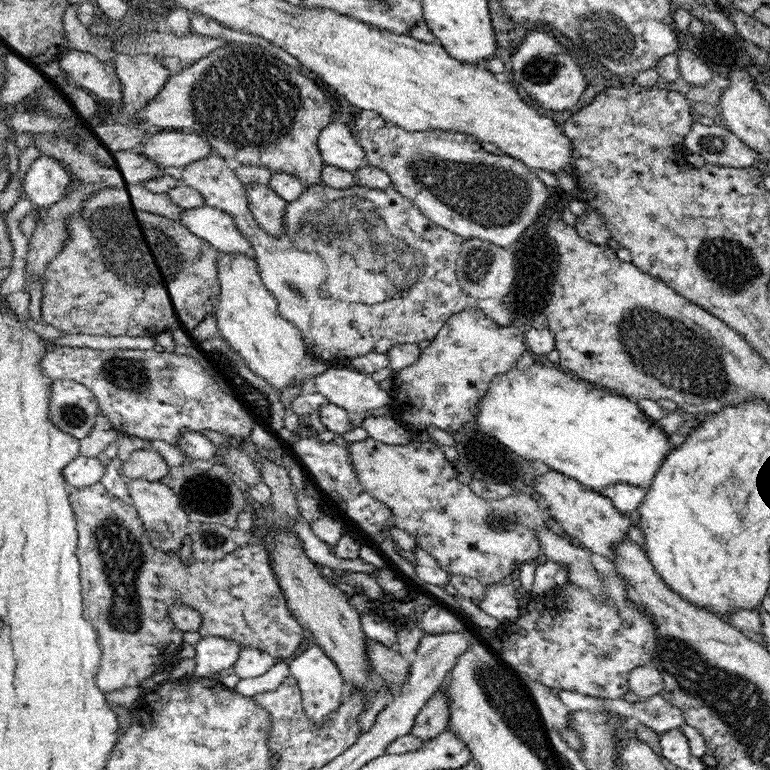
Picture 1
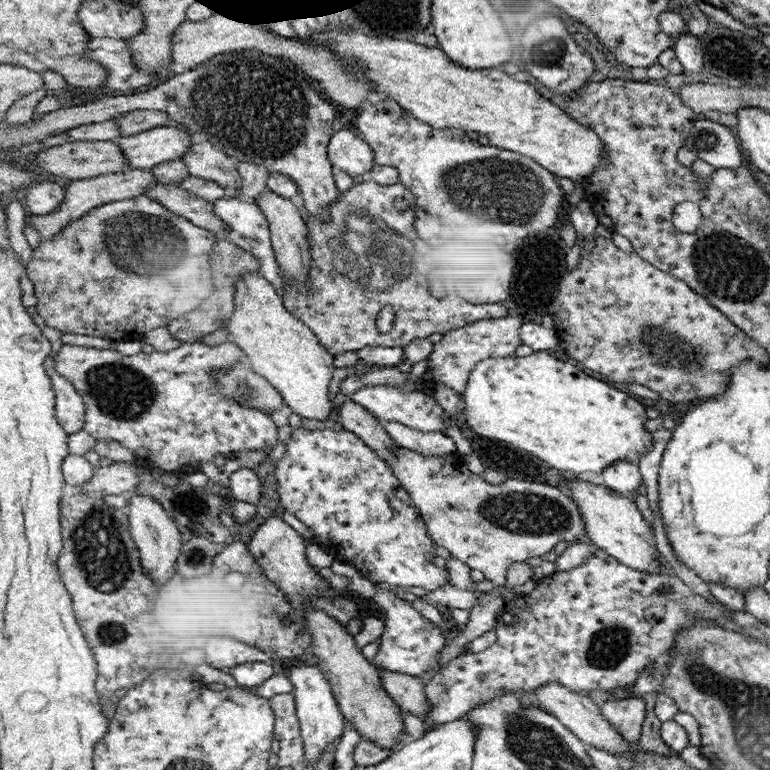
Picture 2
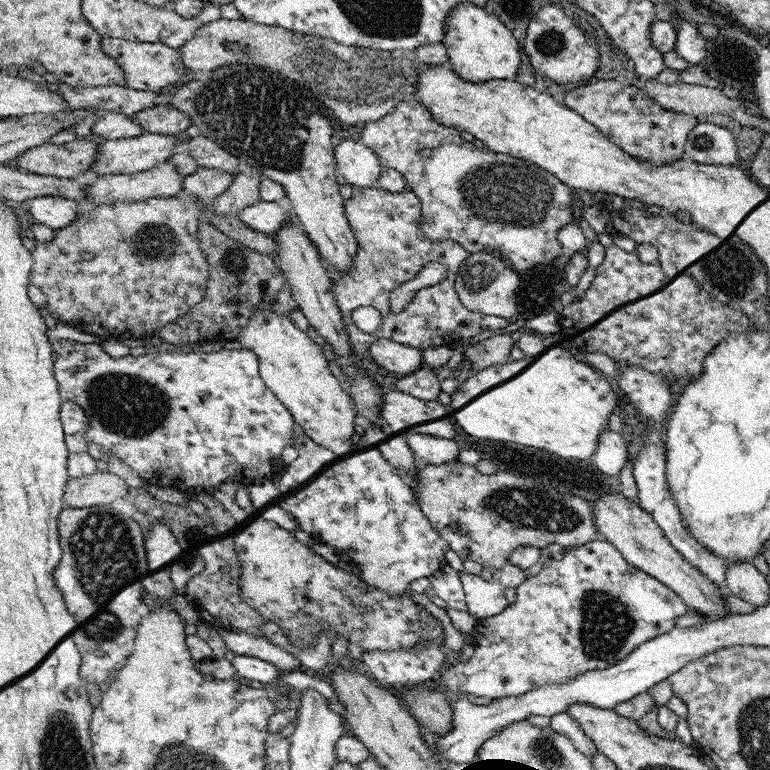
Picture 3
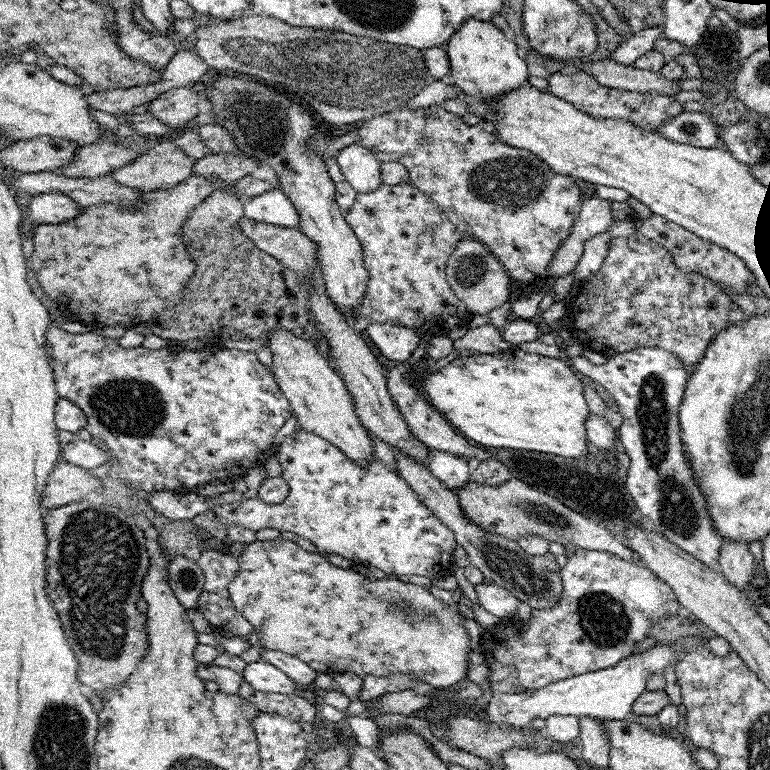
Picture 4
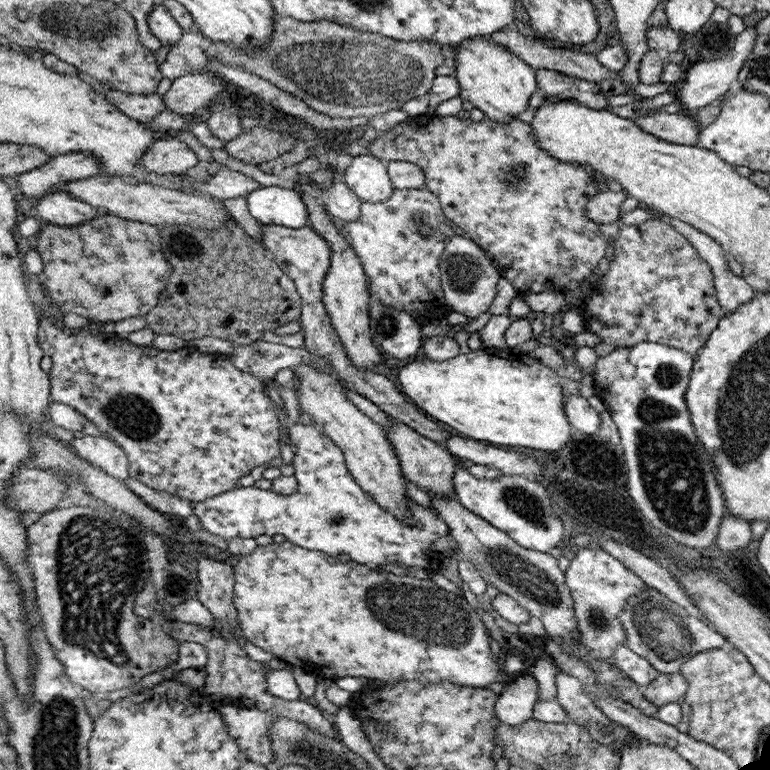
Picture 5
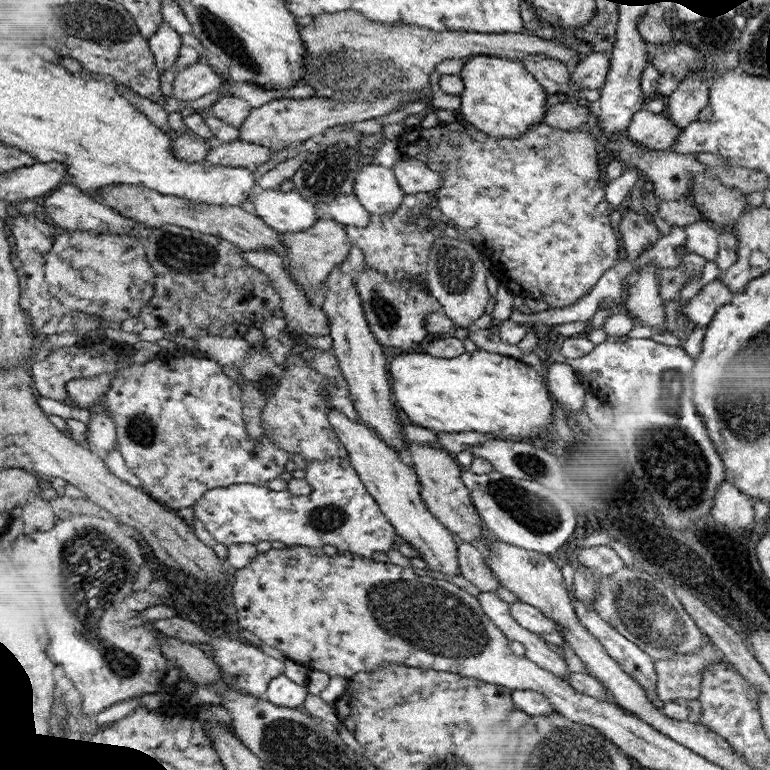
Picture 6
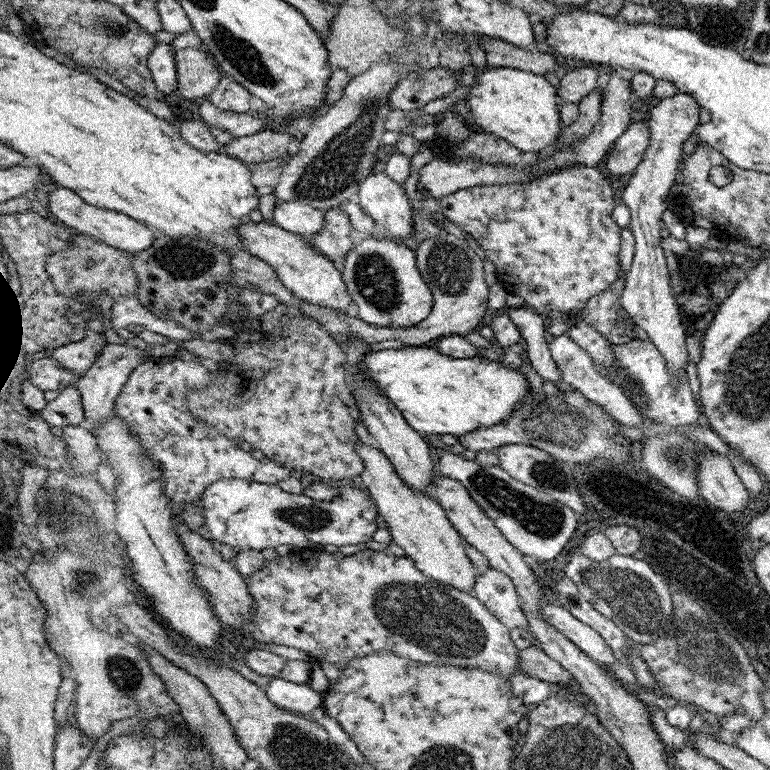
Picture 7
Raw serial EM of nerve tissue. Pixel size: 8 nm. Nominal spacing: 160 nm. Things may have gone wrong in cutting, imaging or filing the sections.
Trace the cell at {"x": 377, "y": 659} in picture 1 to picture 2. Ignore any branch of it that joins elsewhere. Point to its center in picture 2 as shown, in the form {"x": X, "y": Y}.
{"x": 409, "y": 691}

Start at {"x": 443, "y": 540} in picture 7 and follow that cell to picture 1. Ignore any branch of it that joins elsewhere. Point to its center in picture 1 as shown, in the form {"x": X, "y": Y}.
{"x": 249, "y": 317}

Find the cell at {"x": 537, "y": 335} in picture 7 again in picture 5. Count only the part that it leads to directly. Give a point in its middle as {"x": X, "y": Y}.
{"x": 582, "y": 417}

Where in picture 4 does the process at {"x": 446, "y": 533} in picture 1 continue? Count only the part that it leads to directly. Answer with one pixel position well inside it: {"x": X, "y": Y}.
{"x": 513, "y": 509}

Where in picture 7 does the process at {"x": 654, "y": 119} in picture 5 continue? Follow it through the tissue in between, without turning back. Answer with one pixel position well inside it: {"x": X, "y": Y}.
{"x": 628, "y": 155}

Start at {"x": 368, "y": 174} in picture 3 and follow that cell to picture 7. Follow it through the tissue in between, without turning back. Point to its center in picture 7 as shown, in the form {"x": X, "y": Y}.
{"x": 382, "y": 197}

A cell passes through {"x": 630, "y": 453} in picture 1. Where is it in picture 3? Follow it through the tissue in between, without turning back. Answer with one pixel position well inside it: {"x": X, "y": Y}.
{"x": 533, "y": 392}

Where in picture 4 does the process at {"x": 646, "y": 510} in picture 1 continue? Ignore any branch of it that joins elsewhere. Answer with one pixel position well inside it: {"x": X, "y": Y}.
{"x": 767, "y": 413}

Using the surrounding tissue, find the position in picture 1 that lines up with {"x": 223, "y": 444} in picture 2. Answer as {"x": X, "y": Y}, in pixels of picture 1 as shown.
{"x": 235, "y": 435}

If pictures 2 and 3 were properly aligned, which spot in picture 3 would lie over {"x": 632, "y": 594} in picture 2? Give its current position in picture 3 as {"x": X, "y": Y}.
{"x": 629, "y": 589}

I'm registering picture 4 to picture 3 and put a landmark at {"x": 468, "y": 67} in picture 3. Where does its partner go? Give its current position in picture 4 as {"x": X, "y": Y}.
{"x": 465, "y": 62}

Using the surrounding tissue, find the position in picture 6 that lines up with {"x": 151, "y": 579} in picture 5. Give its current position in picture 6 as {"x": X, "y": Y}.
{"x": 151, "y": 579}

